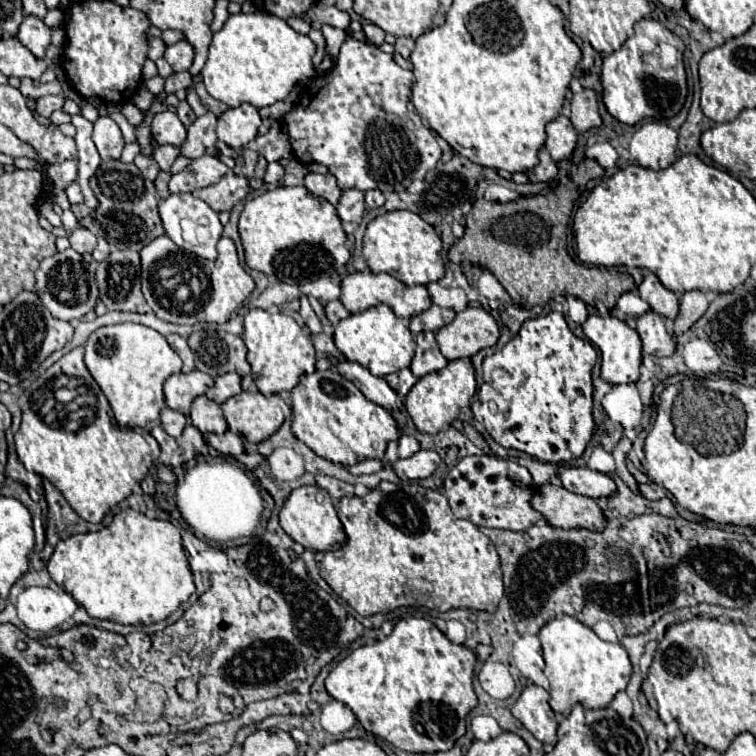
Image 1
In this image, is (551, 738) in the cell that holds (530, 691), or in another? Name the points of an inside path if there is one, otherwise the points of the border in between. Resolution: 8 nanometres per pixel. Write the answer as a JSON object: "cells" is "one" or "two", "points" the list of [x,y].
{"cells":"one","points":[[549,731]]}

